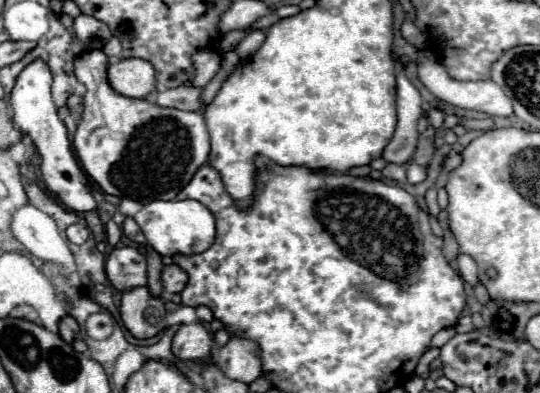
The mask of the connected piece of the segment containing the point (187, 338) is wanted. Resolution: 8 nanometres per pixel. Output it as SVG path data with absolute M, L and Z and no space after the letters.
M182 324L172 340L172 352L178 360L204 360L212 350L212 338L198 324Z

